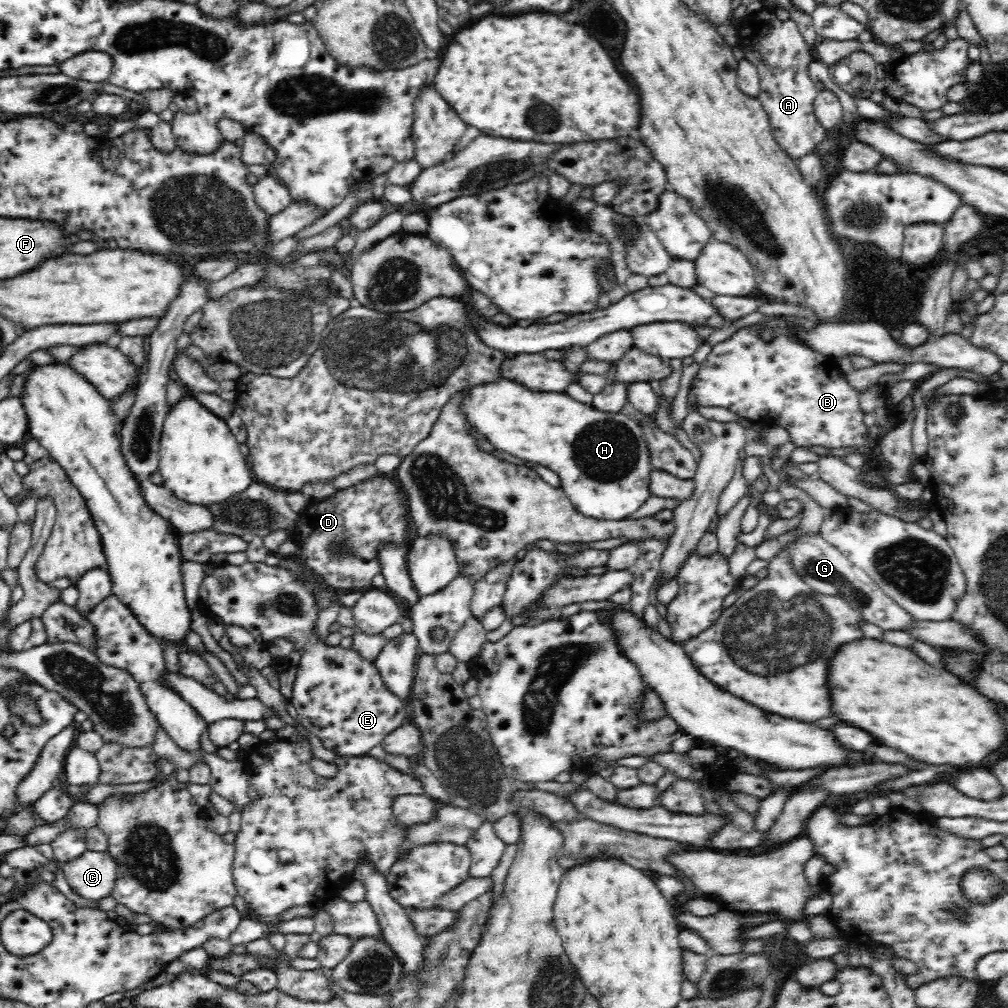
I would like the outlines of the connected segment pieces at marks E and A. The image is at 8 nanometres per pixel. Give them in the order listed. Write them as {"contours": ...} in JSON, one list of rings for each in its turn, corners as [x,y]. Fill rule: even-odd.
{"contours":[[[[246,561],[240,566],[228,562],[223,564],[204,564],[207,577],[199,588],[200,605],[210,616],[220,618],[225,626],[240,626],[253,636],[256,643],[270,645],[277,638],[286,638],[304,655],[296,660],[296,681],[292,684],[292,698],[289,703],[297,710],[300,724],[320,738],[324,748],[332,750],[340,757],[360,757],[368,755],[383,738],[395,731],[400,725],[409,721],[409,715],[404,711],[404,702],[395,696],[380,677],[380,671],[371,660],[365,660],[354,648],[340,648],[336,644],[325,644],[315,631],[320,607],[316,605],[314,583],[304,577],[296,577],[294,571],[286,567],[270,566],[266,563]],[[227,578],[229,584],[222,586],[222,580]]],[[[764,7],[758,12],[748,12],[741,18],[742,27],[737,33],[737,45],[758,71],[760,94],[757,99],[769,116],[775,142],[795,161],[814,148],[826,137],[826,129],[817,121],[813,102],[820,87],[810,79],[808,64],[813,61],[809,46],[791,18],[779,20],[772,9]]]]}

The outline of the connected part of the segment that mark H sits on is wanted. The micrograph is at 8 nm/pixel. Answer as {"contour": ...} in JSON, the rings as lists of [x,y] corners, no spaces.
{"contour":[[[504,377],[496,380],[496,382],[490,382],[490,384],[478,384],[478,386],[468,386],[464,388],[464,398],[460,402],[460,408],[466,419],[474,425],[476,431],[483,434],[486,440],[489,440],[497,450],[504,450],[512,456],[518,456],[522,460],[529,460],[539,464],[544,468],[549,468],[552,472],[557,472],[557,475],[561,480],[561,488],[566,493],[566,496],[571,500],[571,503],[576,507],[576,510],[586,516],[592,517],[598,520],[613,520],[619,521],[622,519],[628,519],[628,516],[633,512],[636,512],[652,494],[650,494],[650,470],[653,466],[650,464],[650,451],[648,450],[648,441],[644,439],[642,434],[642,427],[636,424],[629,416],[622,415],[620,412],[604,412],[600,409],[596,409],[589,404],[581,403],[572,399],[565,392],[536,392],[529,389],[523,384],[505,379]]]}

